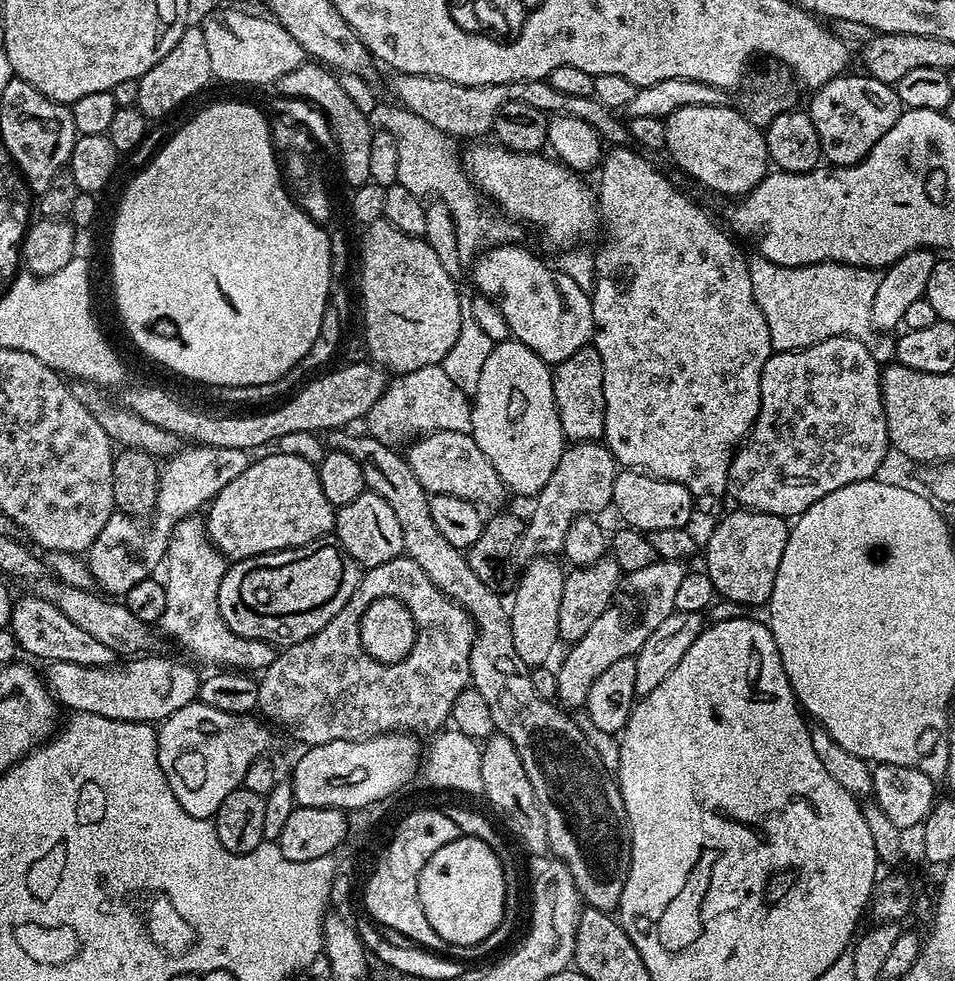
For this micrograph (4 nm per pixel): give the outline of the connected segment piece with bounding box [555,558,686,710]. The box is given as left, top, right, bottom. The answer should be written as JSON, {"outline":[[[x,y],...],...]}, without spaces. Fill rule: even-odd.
{"outline":[[[657,560],[642,570],[634,570],[623,577],[622,587],[616,593],[606,614],[582,634],[582,638],[575,641],[573,648],[566,656],[560,668],[555,669],[558,690],[556,695],[559,703],[568,710],[580,710],[588,703],[590,686],[594,684],[594,678],[602,674],[614,662],[618,662],[627,656],[635,657],[636,651],[670,618],[670,614],[676,611],[674,606],[675,592],[682,582],[686,568],[679,560]]]}

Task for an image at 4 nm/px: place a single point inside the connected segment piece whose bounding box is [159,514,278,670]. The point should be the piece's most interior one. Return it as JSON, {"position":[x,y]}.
{"position":[196,567]}

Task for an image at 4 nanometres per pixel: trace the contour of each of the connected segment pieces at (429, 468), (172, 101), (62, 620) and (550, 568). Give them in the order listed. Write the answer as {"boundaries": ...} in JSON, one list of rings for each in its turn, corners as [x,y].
{"boundaries":[[[[431,432],[419,437],[406,452],[406,459],[418,482],[430,494],[453,496],[470,500],[477,506],[484,504],[500,504],[506,497],[506,489],[498,470],[478,450],[478,442],[470,434],[456,432]]],[[[200,26],[185,28],[182,38],[174,45],[174,50],[158,62],[146,74],[140,77],[140,89],[136,99],[136,107],[149,121],[156,122],[163,116],[168,116],[179,104],[187,102],[191,96],[196,96],[208,83],[213,83],[214,77],[210,68],[209,52],[206,50],[205,35]]],[[[37,597],[35,599],[36,612],[33,604],[28,600],[18,600],[12,608],[9,620],[9,629],[12,631],[17,647],[43,662],[66,661],[78,665],[98,665],[111,667],[116,660],[116,653],[112,648],[105,646],[81,630],[71,622],[70,618],[62,614],[52,603]]],[[[537,556],[532,561],[529,561],[525,566],[525,570],[520,578],[518,578],[517,584],[515,585],[512,598],[514,598],[512,604],[510,602],[509,607],[509,620],[511,622],[511,633],[513,635],[513,641],[514,641],[514,648],[518,651],[518,656],[521,660],[523,660],[524,664],[527,667],[533,668],[533,667],[541,667],[542,665],[545,665],[548,662],[548,658],[550,654],[553,652],[556,644],[559,645],[560,639],[559,639],[559,630],[558,630],[558,615],[559,615],[559,607],[561,605],[562,600],[562,590],[564,589],[564,582],[566,579],[566,572],[565,569],[561,569],[557,559],[554,559],[553,557],[546,557],[546,556]]]]}

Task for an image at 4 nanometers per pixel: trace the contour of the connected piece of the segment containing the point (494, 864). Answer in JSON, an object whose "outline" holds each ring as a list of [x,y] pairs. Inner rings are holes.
{"outline":[[[462,834],[426,862],[418,878],[418,898],[430,926],[438,930],[445,945],[465,948],[477,944],[506,914],[504,867],[486,842]]]}

